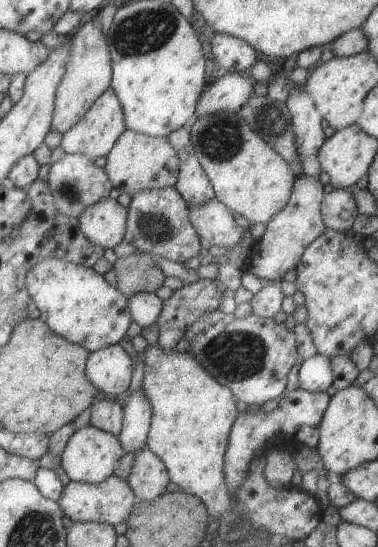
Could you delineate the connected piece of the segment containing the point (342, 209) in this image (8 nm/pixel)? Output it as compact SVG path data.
M332 189L324 196L322 214L328 229L351 233L351 227L358 216L358 206L348 189Z

